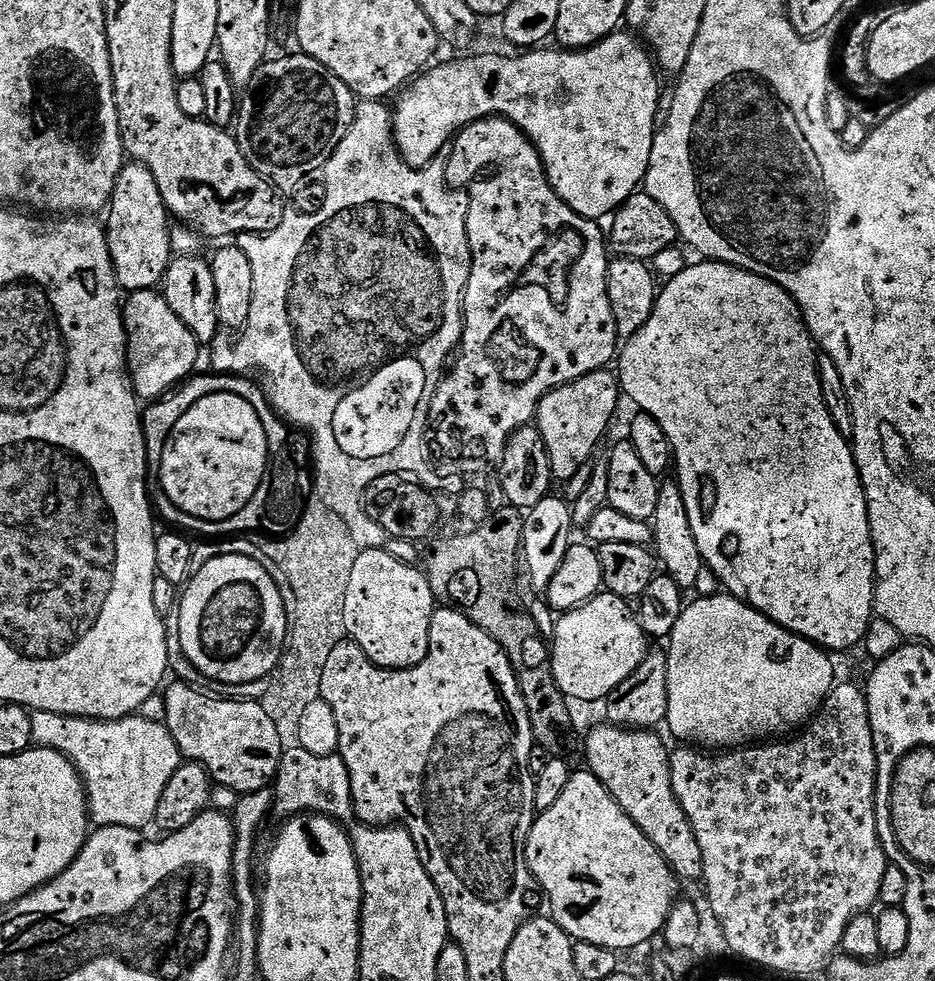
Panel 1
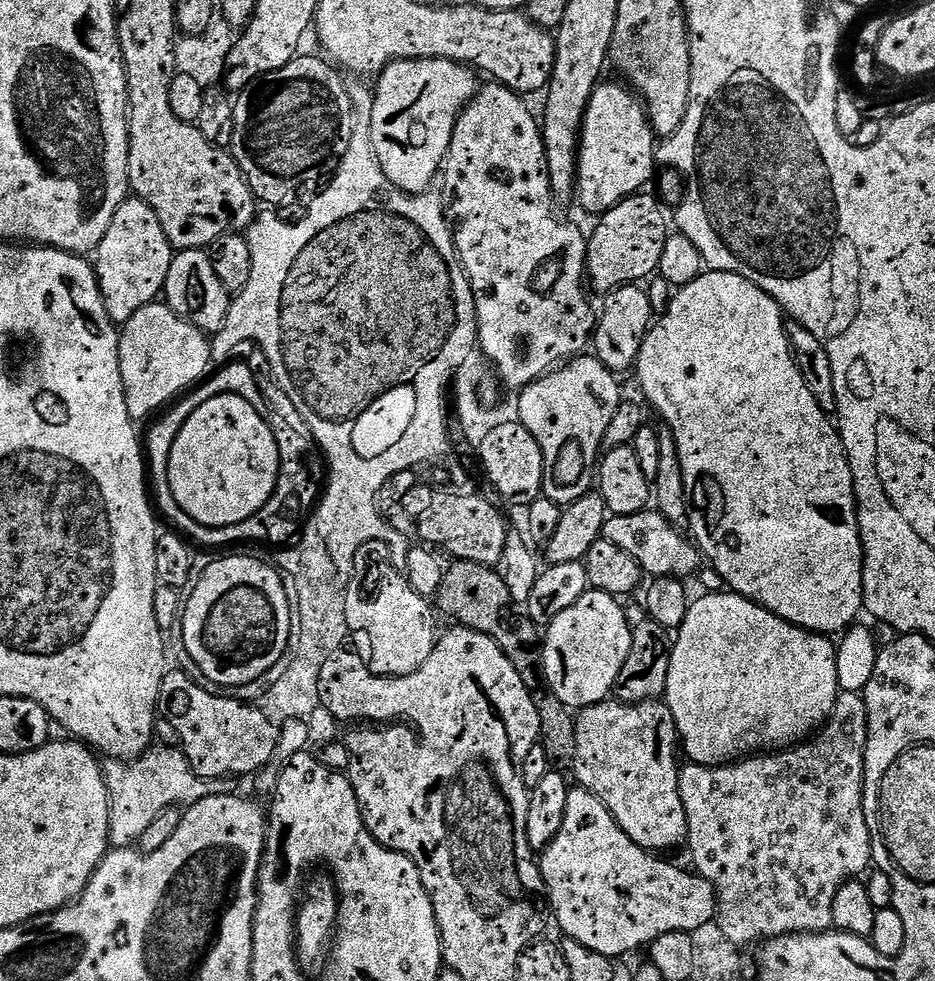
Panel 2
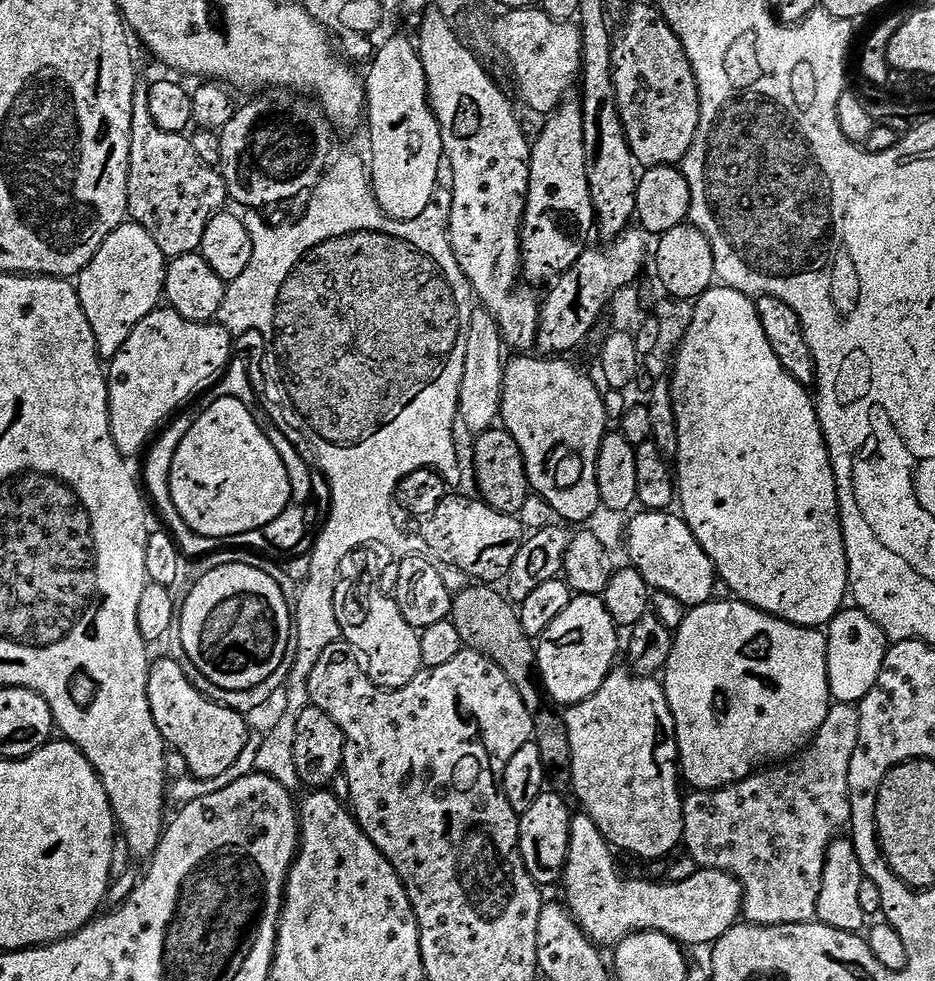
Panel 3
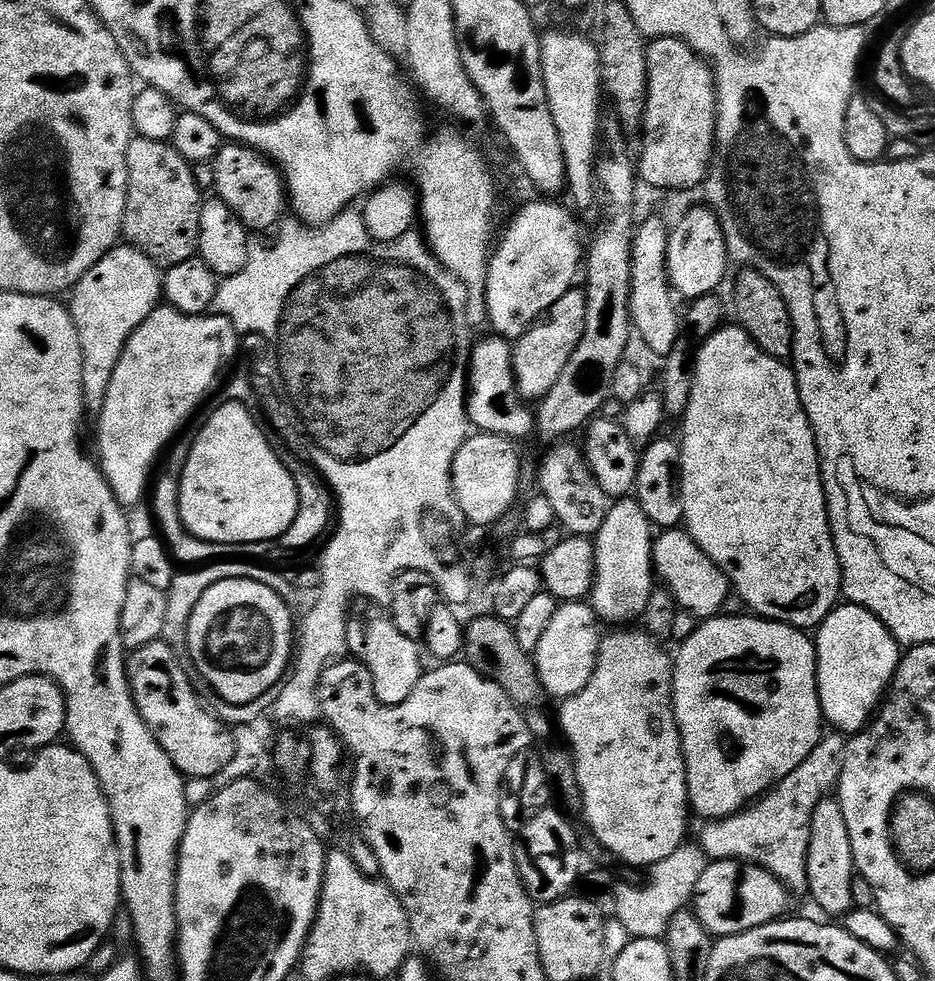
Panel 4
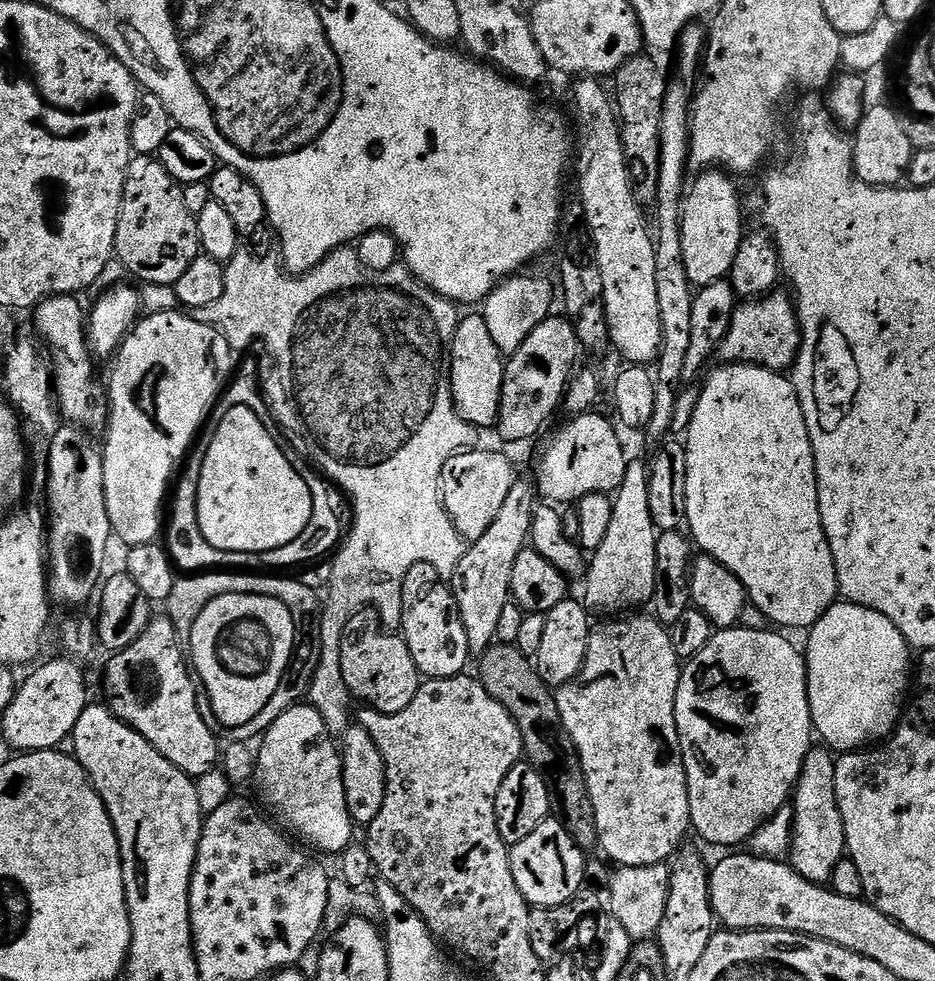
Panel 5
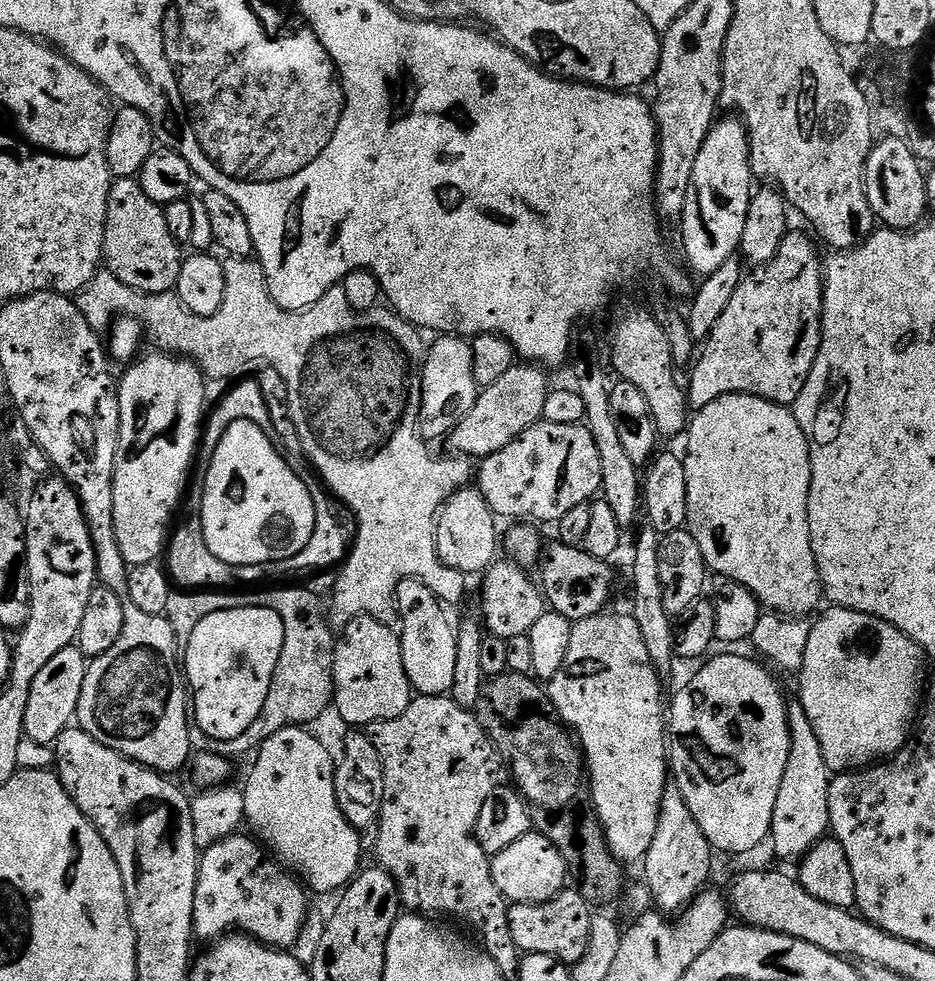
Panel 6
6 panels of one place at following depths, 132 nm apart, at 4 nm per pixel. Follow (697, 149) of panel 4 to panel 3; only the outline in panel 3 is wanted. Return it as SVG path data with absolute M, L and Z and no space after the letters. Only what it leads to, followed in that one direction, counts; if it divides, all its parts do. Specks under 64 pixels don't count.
M633 3L626 12L624 29L618 32L612 45L612 73L618 90L618 108L626 130L632 157L641 169L660 165L679 165L692 149L700 125L700 87L688 56L674 30L666 22L655 3Z

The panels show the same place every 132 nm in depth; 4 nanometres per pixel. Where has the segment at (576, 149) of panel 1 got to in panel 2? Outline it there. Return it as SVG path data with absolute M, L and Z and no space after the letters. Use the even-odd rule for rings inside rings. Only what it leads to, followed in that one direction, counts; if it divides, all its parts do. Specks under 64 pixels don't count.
M394 60L375 77L370 138L374 142L374 154L378 158L378 166L382 166L382 174L386 174L398 190L427 193L432 179L441 175L460 112L478 91L475 75L477 73L469 65L455 64L452 60ZM601 82L596 85L592 100L588 103L588 109L584 115L584 125L580 127L580 154L576 158L576 190L574 193L575 199L580 199L580 204L588 212L596 212L595 214L603 214L610 211L614 206L618 206L627 200L630 196L635 196L641 191L640 188L648 179L653 179L654 173L657 171L658 165L656 162L656 150L658 147L657 137L652 131L652 123L648 121L648 114L644 111L644 105L638 99L635 92L629 90L623 83L620 84L607 84Z

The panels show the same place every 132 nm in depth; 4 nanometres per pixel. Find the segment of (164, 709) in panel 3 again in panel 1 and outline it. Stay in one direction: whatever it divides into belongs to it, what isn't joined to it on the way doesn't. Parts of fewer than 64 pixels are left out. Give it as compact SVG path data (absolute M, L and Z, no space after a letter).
M169 683L162 692L166 704L164 723L181 757L200 764L219 787L233 788L237 794L269 787L286 751L286 744L280 741L281 725L272 721L272 715L254 700L217 699L199 687L175 683Z

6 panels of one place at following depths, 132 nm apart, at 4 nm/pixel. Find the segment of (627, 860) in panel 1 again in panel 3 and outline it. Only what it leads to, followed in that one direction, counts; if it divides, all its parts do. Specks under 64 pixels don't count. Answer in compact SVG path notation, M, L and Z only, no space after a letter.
M586 814L573 815L562 889L568 895L571 919L580 925L593 945L615 946L634 932L661 932L684 946L712 946L741 919L744 888L729 872L700 868L685 881L673 880L666 884L624 880L612 855L613 849L594 821Z

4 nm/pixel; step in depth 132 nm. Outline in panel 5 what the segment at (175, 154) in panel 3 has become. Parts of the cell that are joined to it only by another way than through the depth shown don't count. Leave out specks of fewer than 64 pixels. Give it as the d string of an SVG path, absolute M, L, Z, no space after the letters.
M136 156L128 166L114 256L124 264L129 277L137 276L145 285L175 286L178 278L182 278L202 254L196 217L193 209L188 209L180 188L159 159Z

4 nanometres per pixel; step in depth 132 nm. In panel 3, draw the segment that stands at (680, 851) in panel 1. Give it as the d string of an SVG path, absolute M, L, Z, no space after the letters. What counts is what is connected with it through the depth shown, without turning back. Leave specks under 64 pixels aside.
M617 666L612 673L602 682L602 686L590 698L571 705L563 713L564 725L570 734L570 750L572 751L572 788L580 799L583 811L598 826L605 840L613 849L621 848L632 856L641 856L644 860L656 860L659 856L668 856L677 847L681 847L684 839L684 800L680 796L680 784L682 788L682 773L680 770L680 751L676 745L676 727L674 726L674 714L670 710L670 702L664 693L663 683L659 679L650 676L638 676L627 666Z

